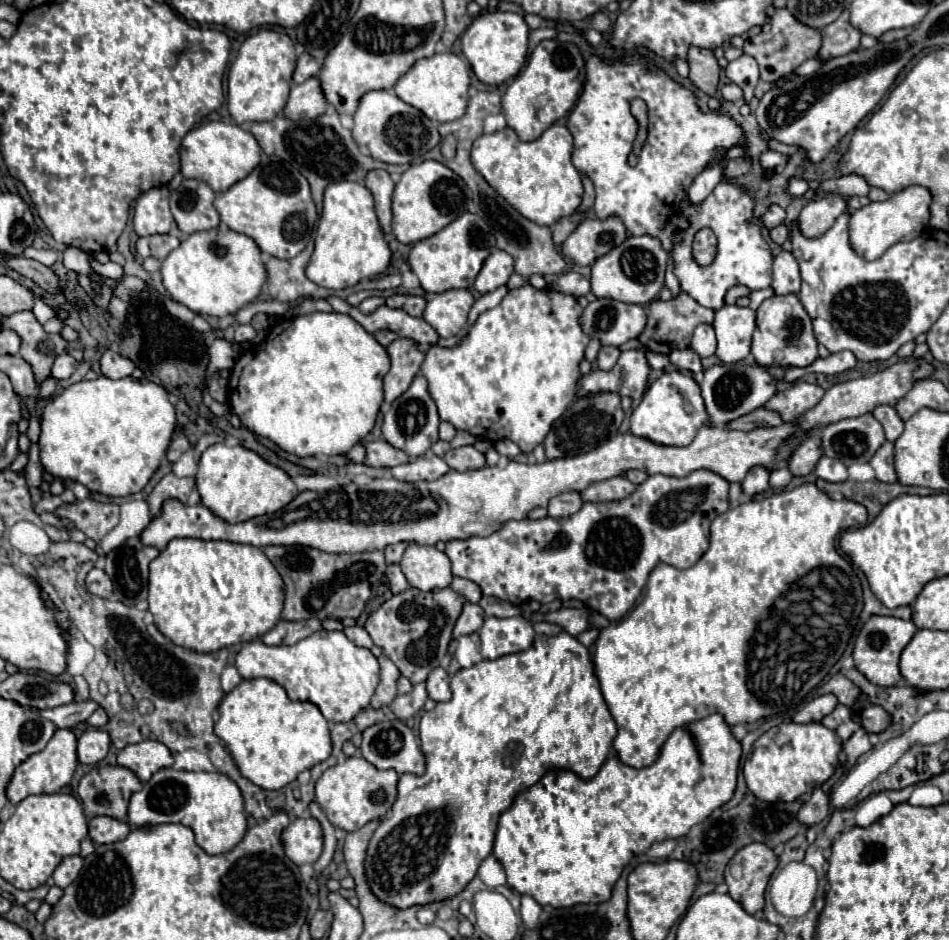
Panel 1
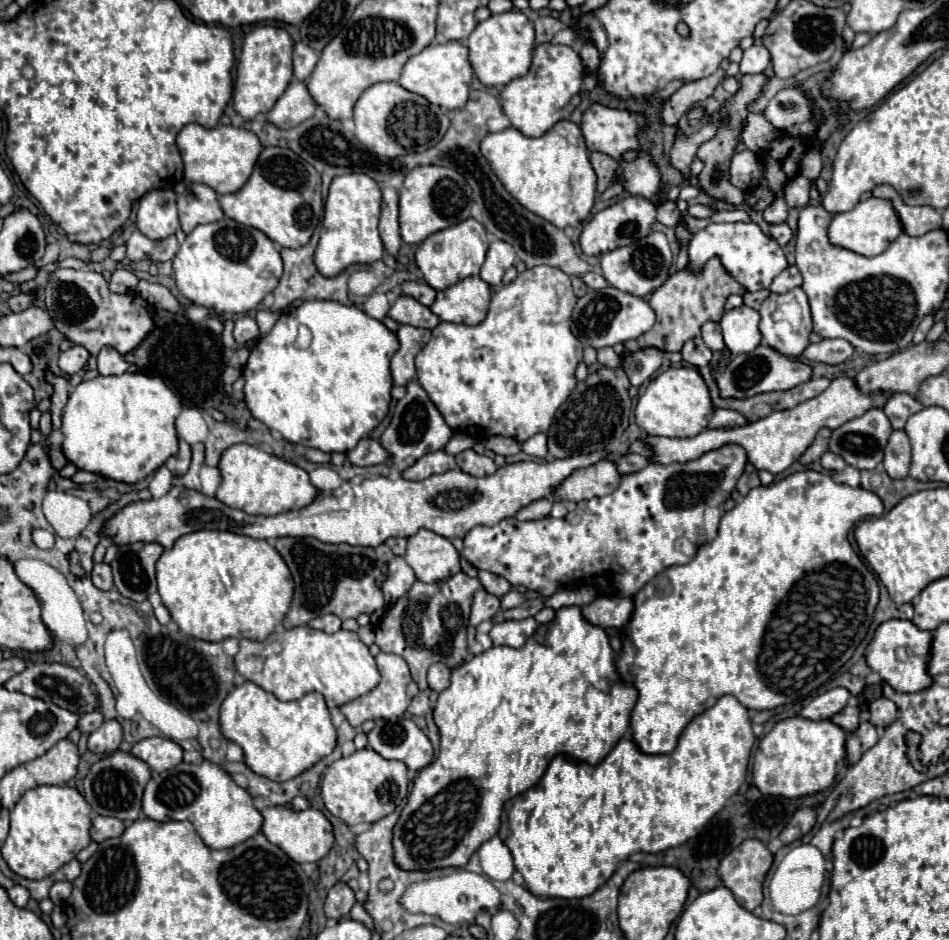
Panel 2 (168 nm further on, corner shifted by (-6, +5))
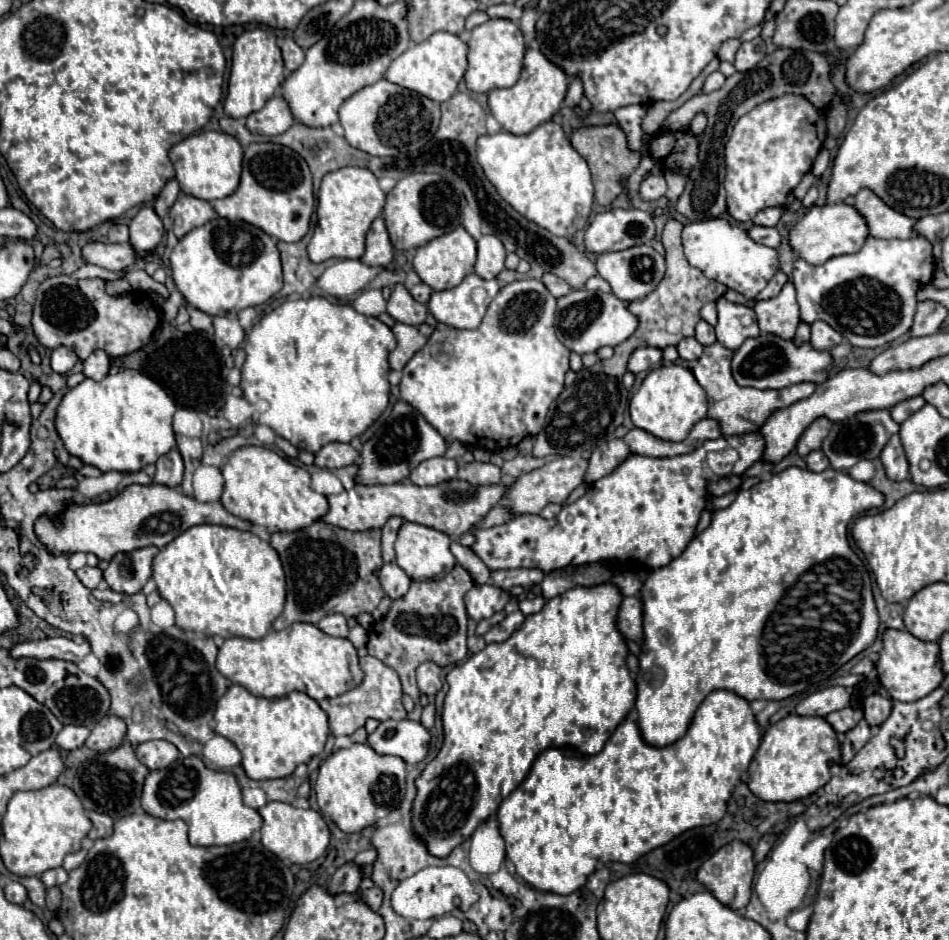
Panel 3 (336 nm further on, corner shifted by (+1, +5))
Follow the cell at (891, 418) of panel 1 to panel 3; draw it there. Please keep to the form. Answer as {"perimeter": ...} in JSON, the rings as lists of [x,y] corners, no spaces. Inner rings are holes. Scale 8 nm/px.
{"perimeter":[[[918,395],[918,397],[910,397],[910,399],[904,399],[900,403],[896,403],[892,409],[890,409],[890,417],[896,421],[896,423],[902,423],[904,419],[908,419],[912,413],[916,413],[926,401]]]}

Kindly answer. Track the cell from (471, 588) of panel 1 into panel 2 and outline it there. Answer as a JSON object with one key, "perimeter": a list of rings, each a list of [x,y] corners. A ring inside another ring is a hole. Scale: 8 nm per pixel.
{"perimeter":[[[479,571],[479,581],[481,581],[481,585],[483,585],[489,593],[493,593],[493,595],[497,595],[497,597],[503,597],[507,591],[513,589],[513,585],[511,585],[505,577],[493,575],[493,573],[489,573],[489,571]]]}

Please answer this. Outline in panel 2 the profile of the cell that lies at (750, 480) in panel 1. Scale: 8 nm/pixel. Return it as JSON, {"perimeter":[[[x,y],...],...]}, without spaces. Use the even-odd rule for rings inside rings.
{"perimeter":[[[757,471],[755,473],[743,473],[741,477],[739,477],[739,481],[737,481],[737,491],[741,493],[741,495],[747,495],[753,487],[759,487],[761,483],[759,483],[759,477],[757,477]]]}

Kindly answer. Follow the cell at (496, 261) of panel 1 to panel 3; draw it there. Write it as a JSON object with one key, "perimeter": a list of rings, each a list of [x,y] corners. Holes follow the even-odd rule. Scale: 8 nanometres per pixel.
{"perimeter":[[[482,235],[478,241],[478,259],[474,273],[482,279],[494,279],[504,269],[506,249],[502,241],[494,235]]]}

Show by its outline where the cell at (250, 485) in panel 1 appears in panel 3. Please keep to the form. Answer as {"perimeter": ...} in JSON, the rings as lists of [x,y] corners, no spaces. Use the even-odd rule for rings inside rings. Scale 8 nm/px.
{"perimeter":[[[254,445],[236,449],[222,467],[222,475],[226,483],[220,503],[226,511],[254,525],[266,527],[270,533],[302,529],[328,511],[326,497],[310,487],[310,473],[282,459],[272,449]]]}

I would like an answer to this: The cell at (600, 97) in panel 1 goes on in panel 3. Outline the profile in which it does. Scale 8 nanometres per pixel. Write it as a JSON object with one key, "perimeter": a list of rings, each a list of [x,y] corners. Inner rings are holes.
{"perimeter":[[[724,217],[688,223],[682,231],[682,245],[690,265],[698,267],[708,279],[714,279],[726,285],[728,289],[742,293],[750,301],[756,299],[756,295],[766,287],[766,283],[778,271],[776,249],[752,241],[746,229],[742,229],[736,223],[730,223]]]}

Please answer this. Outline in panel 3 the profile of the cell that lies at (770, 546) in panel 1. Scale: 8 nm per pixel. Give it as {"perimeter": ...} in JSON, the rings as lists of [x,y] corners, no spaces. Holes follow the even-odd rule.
{"perimeter":[[[788,467],[780,473],[774,473],[772,479],[760,481],[758,485],[750,487],[748,491],[738,491],[732,505],[728,505],[726,509],[718,509],[712,517],[710,527],[706,531],[702,531],[700,535],[696,535],[678,559],[674,559],[670,565],[662,567],[658,571],[652,571],[640,589],[644,637],[642,637],[642,645],[640,645],[642,653],[638,657],[638,673],[636,673],[636,687],[638,687],[636,711],[638,711],[638,727],[642,733],[642,739],[652,747],[666,747],[666,745],[672,745],[674,741],[678,741],[686,733],[698,705],[712,691],[726,689],[726,691],[732,691],[732,693],[744,697],[746,701],[756,701],[756,699],[780,701],[790,695],[806,691],[812,681],[816,685],[816,683],[828,679],[834,671],[838,671],[854,655],[858,655],[860,651],[870,647],[876,637],[876,629],[878,629],[878,613],[876,613],[876,605],[874,605],[874,597],[872,597],[870,575],[868,575],[864,563],[858,559],[858,555],[854,555],[854,551],[848,545],[848,523],[852,521],[852,517],[858,511],[866,511],[866,509],[874,509],[874,507],[882,507],[882,505],[884,505],[882,493],[878,493],[868,483],[854,481],[844,471],[826,469],[822,473],[814,473],[810,469]]]}

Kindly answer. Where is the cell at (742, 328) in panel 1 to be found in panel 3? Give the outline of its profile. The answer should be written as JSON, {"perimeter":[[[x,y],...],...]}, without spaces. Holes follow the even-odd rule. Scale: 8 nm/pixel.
{"perimeter":[[[724,297],[718,299],[718,323],[716,323],[716,337],[718,341],[730,349],[736,351],[744,339],[748,337],[758,337],[758,325],[756,325],[756,315],[752,307],[744,305],[734,305],[726,301]],[[744,319],[752,319],[750,325],[744,323]]]}

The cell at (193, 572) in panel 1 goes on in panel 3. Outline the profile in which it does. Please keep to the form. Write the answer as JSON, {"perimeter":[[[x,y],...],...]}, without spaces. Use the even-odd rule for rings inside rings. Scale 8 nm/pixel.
{"perimeter":[[[222,525],[190,527],[154,557],[152,569],[152,577],[158,585],[160,597],[172,605],[176,613],[176,625],[184,631],[194,631],[206,637],[220,635],[224,639],[262,639],[272,629],[272,621],[284,609],[286,581],[280,557],[268,541],[262,541],[258,535],[250,531],[238,531]]]}

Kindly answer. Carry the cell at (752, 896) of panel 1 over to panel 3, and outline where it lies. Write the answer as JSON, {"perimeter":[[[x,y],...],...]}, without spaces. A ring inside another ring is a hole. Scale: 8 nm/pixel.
{"perimeter":[[[732,841],[716,851],[708,861],[698,869],[696,879],[710,891],[718,901],[722,901],[730,909],[744,909],[750,901],[752,893],[752,877],[754,877],[754,849],[742,841]]]}

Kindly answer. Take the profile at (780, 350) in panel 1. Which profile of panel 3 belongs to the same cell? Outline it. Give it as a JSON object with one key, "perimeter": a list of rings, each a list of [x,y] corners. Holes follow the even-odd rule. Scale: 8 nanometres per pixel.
{"perimeter":[[[786,283],[776,297],[768,301],[756,301],[754,313],[758,317],[760,331],[778,335],[782,339],[792,339],[800,323],[796,287],[792,283]]]}

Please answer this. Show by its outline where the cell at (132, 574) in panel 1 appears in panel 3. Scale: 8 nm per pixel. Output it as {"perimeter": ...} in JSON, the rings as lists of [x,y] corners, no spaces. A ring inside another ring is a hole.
{"perimeter":[[[142,547],[132,553],[114,555],[108,569],[104,571],[104,581],[116,593],[140,593],[152,575],[152,559],[156,553],[156,547]]]}

